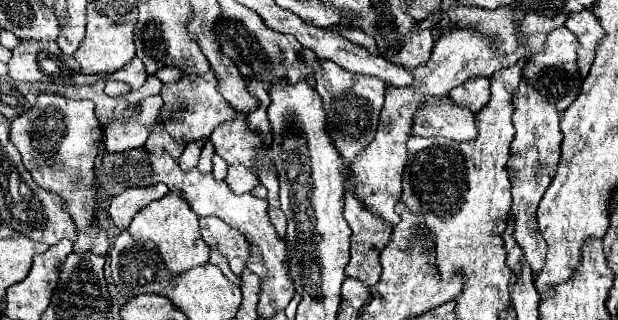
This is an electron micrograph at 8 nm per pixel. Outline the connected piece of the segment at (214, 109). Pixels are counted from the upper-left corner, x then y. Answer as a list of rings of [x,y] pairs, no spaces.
[[[212,71],[202,75],[186,75],[186,81],[180,79],[172,85],[164,85],[160,95],[164,99],[164,105],[160,109],[160,117],[156,119],[156,125],[150,127],[150,133],[166,131],[176,141],[208,139],[214,127],[218,127],[224,121],[230,121],[236,113],[232,105],[228,105],[224,97],[220,97],[216,89],[216,75]]]

